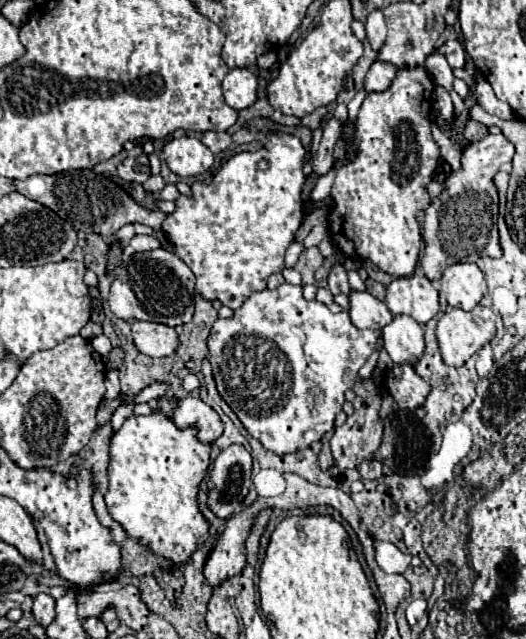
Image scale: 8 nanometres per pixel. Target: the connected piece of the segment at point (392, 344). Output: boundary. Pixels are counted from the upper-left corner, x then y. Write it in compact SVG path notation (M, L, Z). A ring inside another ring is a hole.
M396 315L382 329L384 349L394 363L412 363L424 353L424 331L410 315Z

